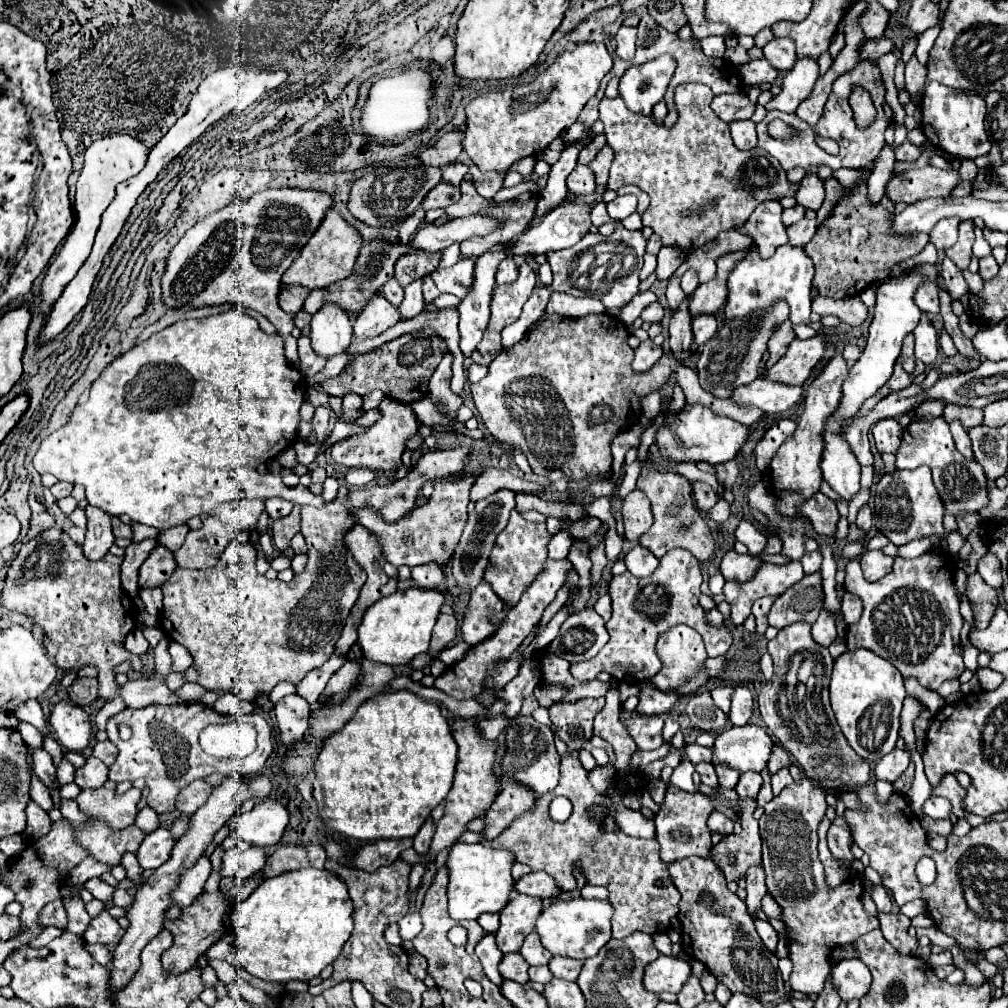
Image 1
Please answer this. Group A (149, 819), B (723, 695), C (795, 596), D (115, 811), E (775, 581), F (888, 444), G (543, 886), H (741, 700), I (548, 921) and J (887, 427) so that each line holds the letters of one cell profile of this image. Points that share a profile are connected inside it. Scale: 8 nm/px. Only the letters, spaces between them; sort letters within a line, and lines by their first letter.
A
B
C
D
E
F J
G
H
I

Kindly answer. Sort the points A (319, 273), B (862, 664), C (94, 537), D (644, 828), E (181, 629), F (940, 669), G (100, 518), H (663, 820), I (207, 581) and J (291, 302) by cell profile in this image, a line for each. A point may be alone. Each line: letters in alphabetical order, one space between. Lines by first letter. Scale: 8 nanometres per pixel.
A
B
C G
D
E I
F
H
J

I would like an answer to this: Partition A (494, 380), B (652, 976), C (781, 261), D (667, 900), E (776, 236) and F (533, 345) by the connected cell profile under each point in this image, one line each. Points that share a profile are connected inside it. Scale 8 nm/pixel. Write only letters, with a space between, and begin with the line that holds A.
A F
B
C
D
E

